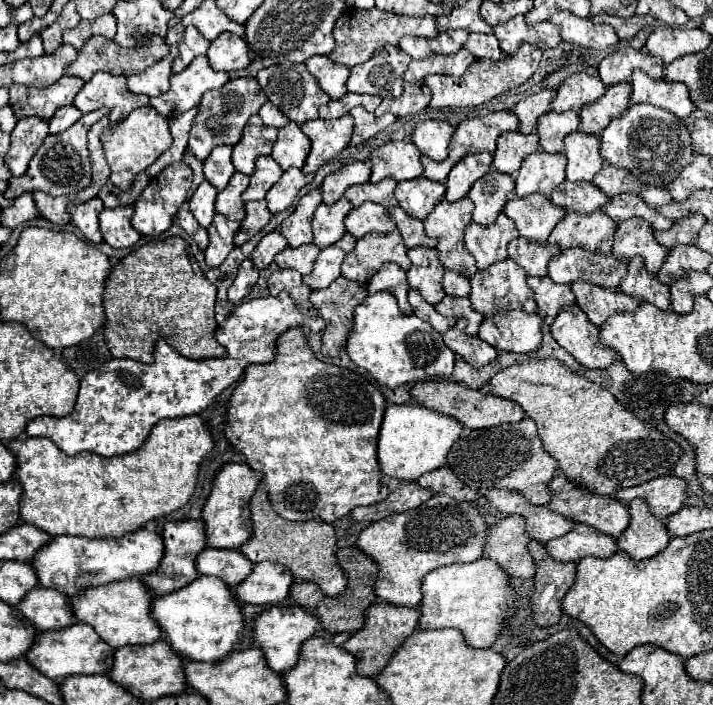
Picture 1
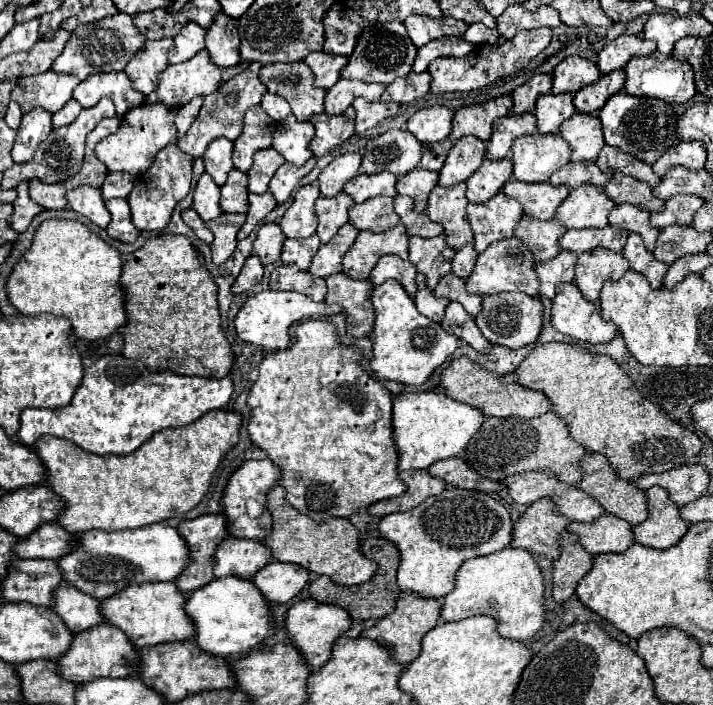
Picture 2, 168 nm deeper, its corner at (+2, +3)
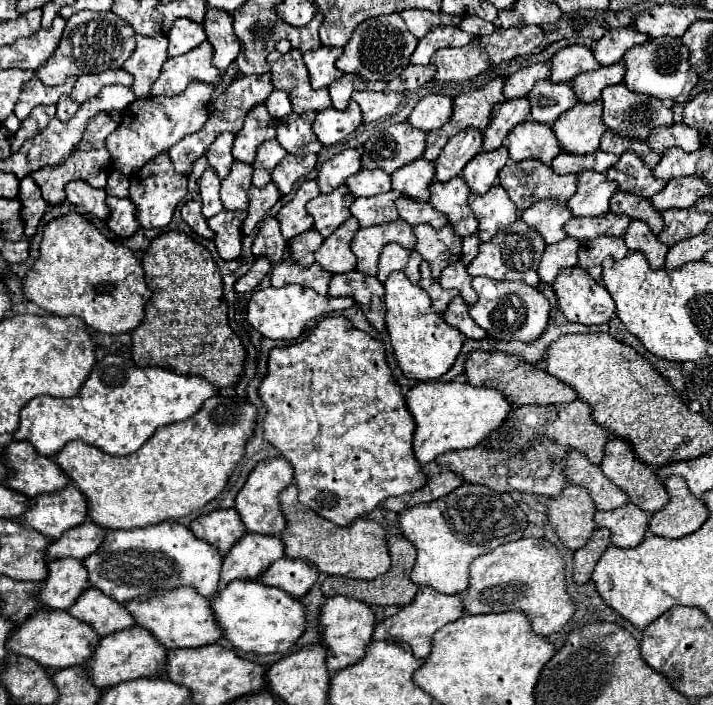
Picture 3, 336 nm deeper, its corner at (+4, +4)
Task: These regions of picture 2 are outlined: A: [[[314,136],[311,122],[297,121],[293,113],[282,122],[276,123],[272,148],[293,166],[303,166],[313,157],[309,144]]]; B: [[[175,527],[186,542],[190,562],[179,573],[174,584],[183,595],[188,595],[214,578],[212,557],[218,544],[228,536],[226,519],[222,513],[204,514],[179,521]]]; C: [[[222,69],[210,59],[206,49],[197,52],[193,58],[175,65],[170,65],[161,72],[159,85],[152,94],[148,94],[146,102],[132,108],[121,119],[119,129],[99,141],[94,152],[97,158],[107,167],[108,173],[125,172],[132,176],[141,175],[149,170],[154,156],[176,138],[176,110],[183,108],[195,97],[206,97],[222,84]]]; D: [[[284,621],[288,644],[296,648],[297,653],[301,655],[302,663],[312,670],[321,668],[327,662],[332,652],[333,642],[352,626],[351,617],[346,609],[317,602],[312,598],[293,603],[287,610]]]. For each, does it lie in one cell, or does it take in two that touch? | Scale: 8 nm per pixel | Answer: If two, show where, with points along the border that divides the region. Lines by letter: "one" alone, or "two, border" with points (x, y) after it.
A: one
B: one
C: two, border (146, 101), (160, 101), (175, 111)
D: one

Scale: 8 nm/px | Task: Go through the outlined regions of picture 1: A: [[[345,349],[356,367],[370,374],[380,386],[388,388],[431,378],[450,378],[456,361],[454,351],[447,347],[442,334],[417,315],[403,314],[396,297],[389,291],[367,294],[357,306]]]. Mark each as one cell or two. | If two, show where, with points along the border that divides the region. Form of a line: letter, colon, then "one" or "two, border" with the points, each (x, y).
A: one

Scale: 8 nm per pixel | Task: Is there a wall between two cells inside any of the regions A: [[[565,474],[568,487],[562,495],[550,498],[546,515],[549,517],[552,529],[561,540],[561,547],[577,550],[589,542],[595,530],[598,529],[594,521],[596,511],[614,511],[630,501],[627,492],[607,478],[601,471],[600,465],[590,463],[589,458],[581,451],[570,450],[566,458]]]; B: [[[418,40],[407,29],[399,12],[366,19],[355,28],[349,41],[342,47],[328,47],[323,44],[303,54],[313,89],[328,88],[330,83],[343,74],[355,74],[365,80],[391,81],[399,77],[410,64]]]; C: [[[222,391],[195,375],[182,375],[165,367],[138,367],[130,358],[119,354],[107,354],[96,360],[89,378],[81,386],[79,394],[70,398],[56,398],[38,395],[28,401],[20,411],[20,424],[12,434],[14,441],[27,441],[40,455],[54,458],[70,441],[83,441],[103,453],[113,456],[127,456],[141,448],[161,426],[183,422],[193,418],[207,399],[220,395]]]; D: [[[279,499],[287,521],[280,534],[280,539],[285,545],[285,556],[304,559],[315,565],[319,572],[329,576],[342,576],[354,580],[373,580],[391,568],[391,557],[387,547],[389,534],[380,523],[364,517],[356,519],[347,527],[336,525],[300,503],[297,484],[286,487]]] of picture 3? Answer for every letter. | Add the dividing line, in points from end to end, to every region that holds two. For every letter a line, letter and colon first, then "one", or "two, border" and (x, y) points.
A: two, border (568, 485), (583, 486), (588, 491), (597, 510)
B: two, border (342, 47), (342, 52), (334, 64), (344, 73)
C: one
D: one

